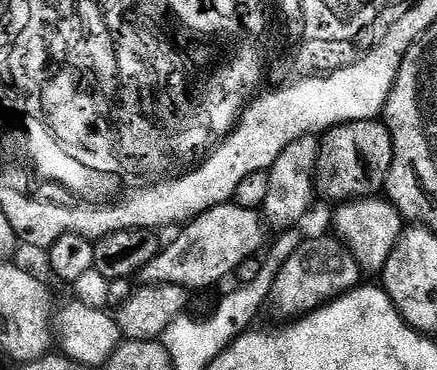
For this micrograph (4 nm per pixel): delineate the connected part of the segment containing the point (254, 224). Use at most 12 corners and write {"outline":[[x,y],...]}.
{"outline":[[220,203],[156,260],[162,284],[221,283],[266,250],[260,210]]}

